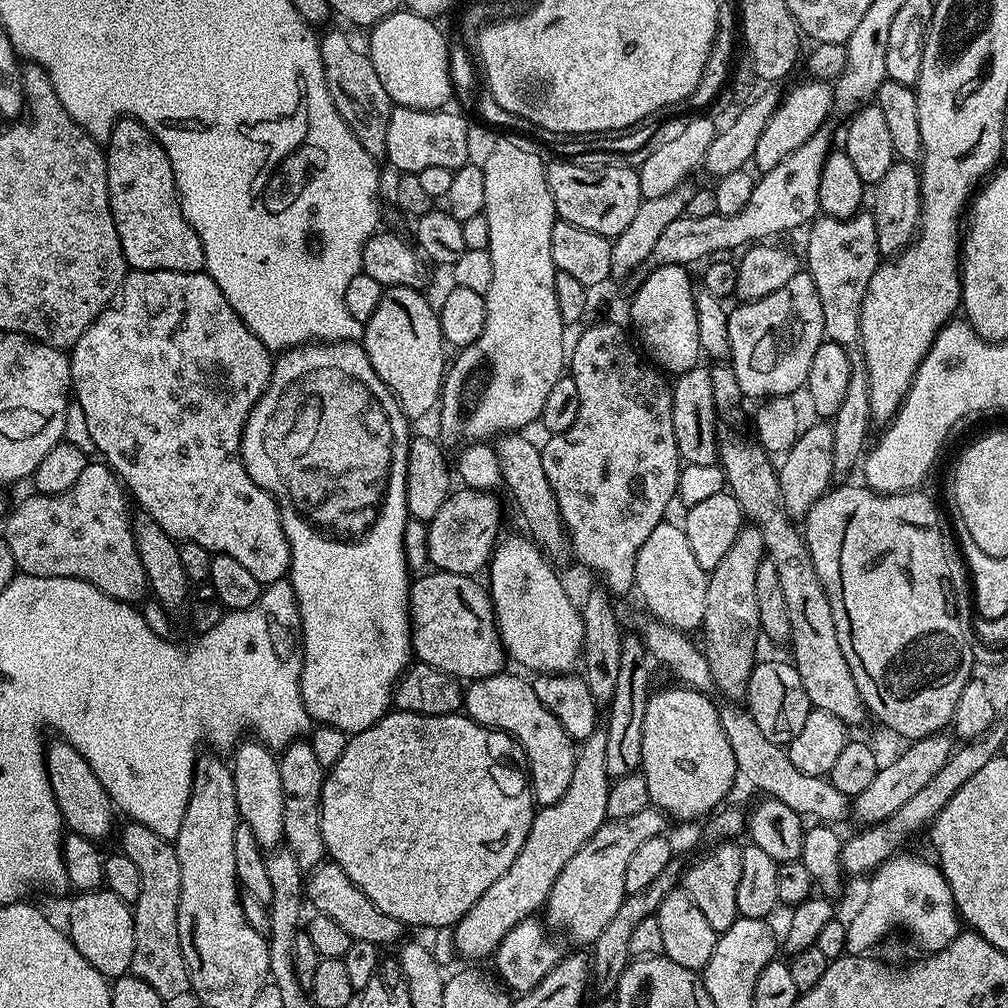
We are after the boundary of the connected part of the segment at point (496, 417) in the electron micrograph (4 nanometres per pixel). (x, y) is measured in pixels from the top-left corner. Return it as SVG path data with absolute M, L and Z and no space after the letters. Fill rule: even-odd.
M520 138L504 139L508 140L498 141L489 150L488 157L482 160L486 178L486 202L482 214L486 222L490 222L488 253L494 266L494 279L484 295L486 326L482 326L478 342L470 342L470 346L455 353L456 361L453 364L451 361L444 373L438 413L439 439L445 445L484 442L497 434L520 432L527 424L535 425L554 382L558 382L558 378L566 372L566 326L562 322L562 314L558 314L558 298L554 298L557 271L550 254L550 230L558 217L548 185L546 160L532 149L535 147L531 143Z

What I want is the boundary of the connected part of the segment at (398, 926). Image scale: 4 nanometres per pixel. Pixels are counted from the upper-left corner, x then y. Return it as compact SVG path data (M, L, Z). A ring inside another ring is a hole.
M325 862L307 877L306 896L311 907L313 904L319 915L334 918L334 922L338 922L338 926L342 926L342 930L350 934L352 941L361 940L385 946L384 944L392 943L395 945L405 939L405 924L398 918L390 918L390 914L378 910L378 906L374 906L374 902L370 902L370 898L366 898L366 894L362 894L362 890L354 886L354 882L350 882L346 870L342 870L337 864Z

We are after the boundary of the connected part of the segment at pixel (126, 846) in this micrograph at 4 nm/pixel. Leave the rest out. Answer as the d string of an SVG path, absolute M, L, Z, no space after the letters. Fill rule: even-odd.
M135 822L125 823L120 832L119 851L138 866L142 874L142 894L138 894L132 908L134 918L134 958L131 975L142 978L166 1002L188 996L188 967L178 938L178 898L182 890L182 870L178 870L175 843Z

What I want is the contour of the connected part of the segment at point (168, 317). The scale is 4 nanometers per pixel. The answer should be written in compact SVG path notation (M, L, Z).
M135 270L129 271L128 275L124 277L124 283L118 293L118 299L114 306L109 306L101 312L99 318L86 330L86 334L82 334L82 338L70 350L70 359L68 365L70 366L70 374L72 375L71 391L74 393L75 403L82 406L82 414L86 414L86 426L90 429L90 438L94 438L94 446L99 455L104 455L104 460L113 468L114 471L120 475L120 480L126 487L132 491L132 496L137 500L139 511L150 514L150 518L154 518L154 522L158 522L158 526L162 526L162 530L166 530L166 534L170 539L177 542L194 542L198 546L202 546L206 551L217 556L229 556L239 562L241 566L246 566L246 570L250 570L250 574L254 574L254 578L258 578L261 586L267 586L285 579L288 575L288 567L292 559L290 558L290 546L286 542L286 534L282 530L282 522L280 521L280 511L276 505L276 500L266 490L262 490L262 486L258 486L254 482L254 478L250 478L250 474L244 465L244 459L240 456L240 443L242 442L242 434L244 427L248 421L250 410L256 405L256 400L259 398L268 385L268 379L272 373L272 365L274 363L273 353L269 352L268 347L265 346L258 339L254 333L246 326L246 322L242 322L242 318L238 318L238 314L230 306L230 302L226 302L226 298L222 294L222 290L218 290L218 286L214 282L214 278L208 276L207 271L201 270L199 272L171 272L170 270L154 270L153 272L137 272Z

